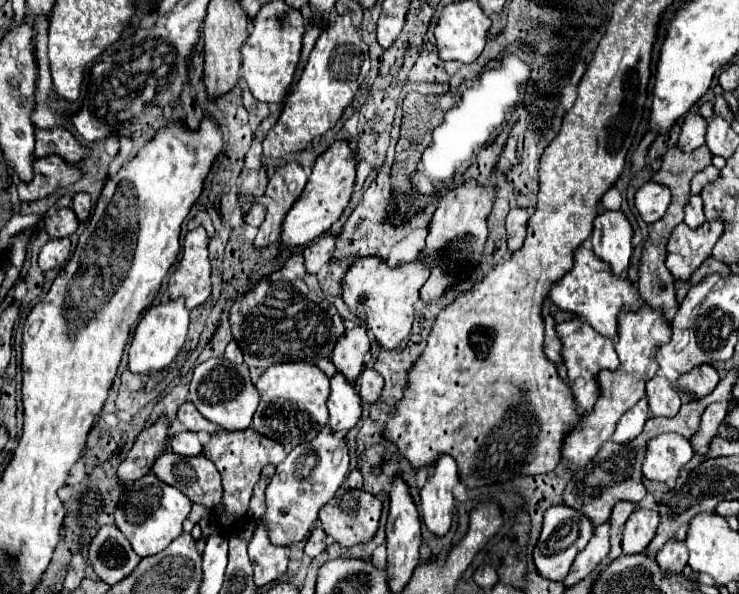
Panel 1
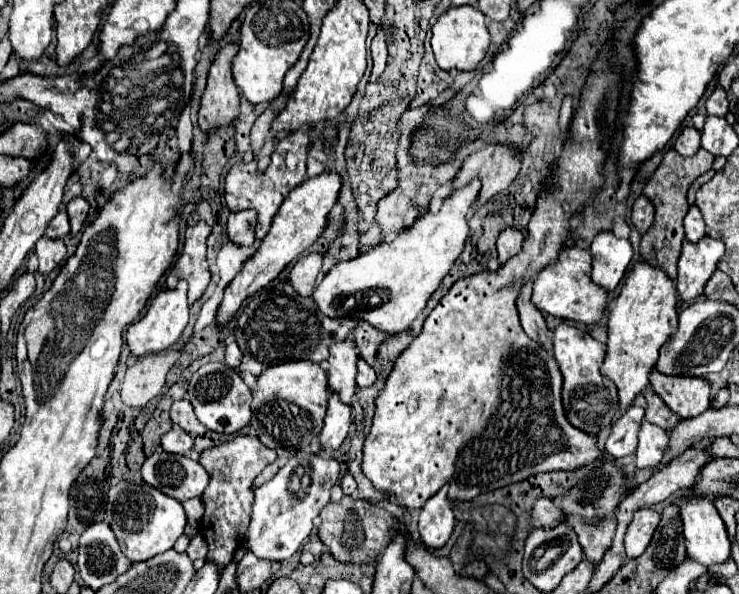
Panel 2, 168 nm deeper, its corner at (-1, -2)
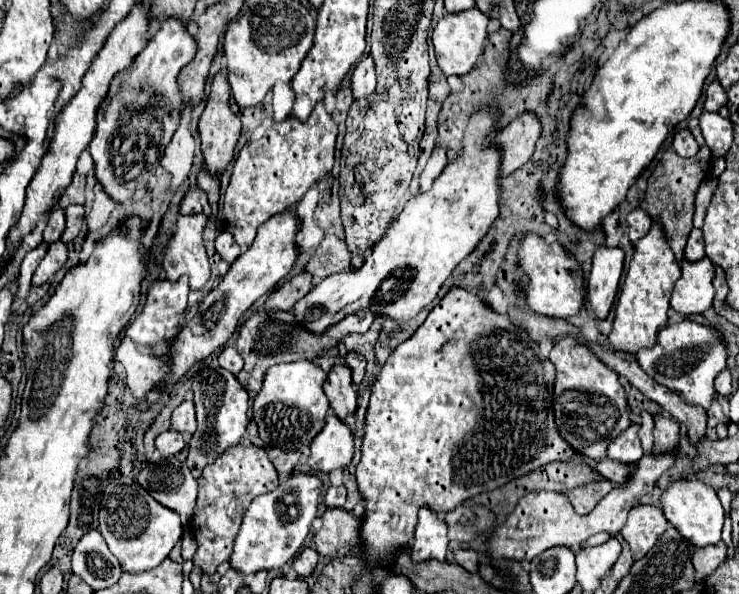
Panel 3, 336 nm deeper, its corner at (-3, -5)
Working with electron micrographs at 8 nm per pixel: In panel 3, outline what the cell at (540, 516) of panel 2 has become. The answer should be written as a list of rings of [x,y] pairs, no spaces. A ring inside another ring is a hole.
[[[663,454],[663,456],[643,456],[637,464],[637,468],[633,468],[633,476],[627,484],[623,484],[621,488],[611,490],[597,506],[593,512],[579,516],[575,514],[571,502],[559,494],[559,492],[529,492],[527,496],[523,496],[519,500],[519,504],[515,506],[515,510],[509,514],[509,518],[497,526],[491,536],[487,538],[487,552],[493,558],[507,558],[507,560],[533,560],[535,556],[539,556],[543,550],[547,548],[555,548],[555,546],[567,546],[567,548],[579,548],[579,544],[583,544],[589,536],[597,534],[597,532],[607,532],[611,536],[619,534],[629,510],[639,504],[639,498],[649,494],[657,482],[657,478],[667,472],[673,462],[675,462],[677,454]]]

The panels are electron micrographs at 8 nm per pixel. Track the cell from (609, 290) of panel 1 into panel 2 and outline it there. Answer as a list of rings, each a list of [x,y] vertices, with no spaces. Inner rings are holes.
[[[567,245],[561,251],[559,261],[555,265],[545,267],[537,275],[537,279],[533,283],[533,303],[543,313],[551,313],[551,315],[561,317],[561,319],[579,321],[579,323],[585,323],[585,325],[599,323],[603,319],[605,309],[607,309],[609,293],[603,287],[597,287],[593,283],[589,271],[591,271],[589,251],[581,249],[577,245]]]

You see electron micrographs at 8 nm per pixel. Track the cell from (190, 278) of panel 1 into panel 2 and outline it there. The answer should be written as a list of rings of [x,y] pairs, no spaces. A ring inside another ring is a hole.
[[[199,221],[193,227],[187,227],[183,253],[179,255],[177,263],[167,275],[169,289],[173,289],[175,283],[179,283],[179,279],[185,279],[189,283],[189,303],[195,303],[205,293],[211,281],[209,263],[205,257],[209,233],[211,233],[211,227],[205,221]]]

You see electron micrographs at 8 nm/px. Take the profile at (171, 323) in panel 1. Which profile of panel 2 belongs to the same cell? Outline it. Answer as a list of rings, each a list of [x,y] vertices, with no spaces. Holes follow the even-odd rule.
[[[179,281],[175,289],[167,289],[167,291],[161,291],[151,307],[147,309],[147,313],[133,325],[129,325],[127,333],[125,333],[125,339],[127,339],[127,345],[131,349],[131,353],[135,357],[143,357],[143,355],[151,355],[151,353],[161,353],[161,351],[167,351],[169,347],[173,347],[183,329],[187,327],[187,321],[189,321],[189,305],[187,305],[187,283],[185,281]]]

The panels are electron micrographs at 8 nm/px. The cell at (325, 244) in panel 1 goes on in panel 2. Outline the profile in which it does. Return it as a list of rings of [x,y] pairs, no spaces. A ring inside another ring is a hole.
[[[317,251],[303,255],[303,257],[293,265],[293,269],[291,269],[289,275],[287,275],[287,279],[289,279],[291,285],[293,285],[293,289],[295,289],[299,295],[303,295],[303,297],[309,297],[309,295],[313,293],[313,289],[315,289],[315,279],[317,279],[317,275],[319,275],[319,271],[321,271],[321,265],[323,265],[321,255],[323,255],[323,253],[317,253]]]

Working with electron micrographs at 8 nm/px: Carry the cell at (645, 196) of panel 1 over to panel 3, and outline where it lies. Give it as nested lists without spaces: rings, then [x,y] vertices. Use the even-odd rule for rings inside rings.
[[[635,208],[633,212],[627,214],[627,230],[629,230],[629,240],[635,244],[639,238],[643,238],[651,228],[651,218],[645,210]]]

